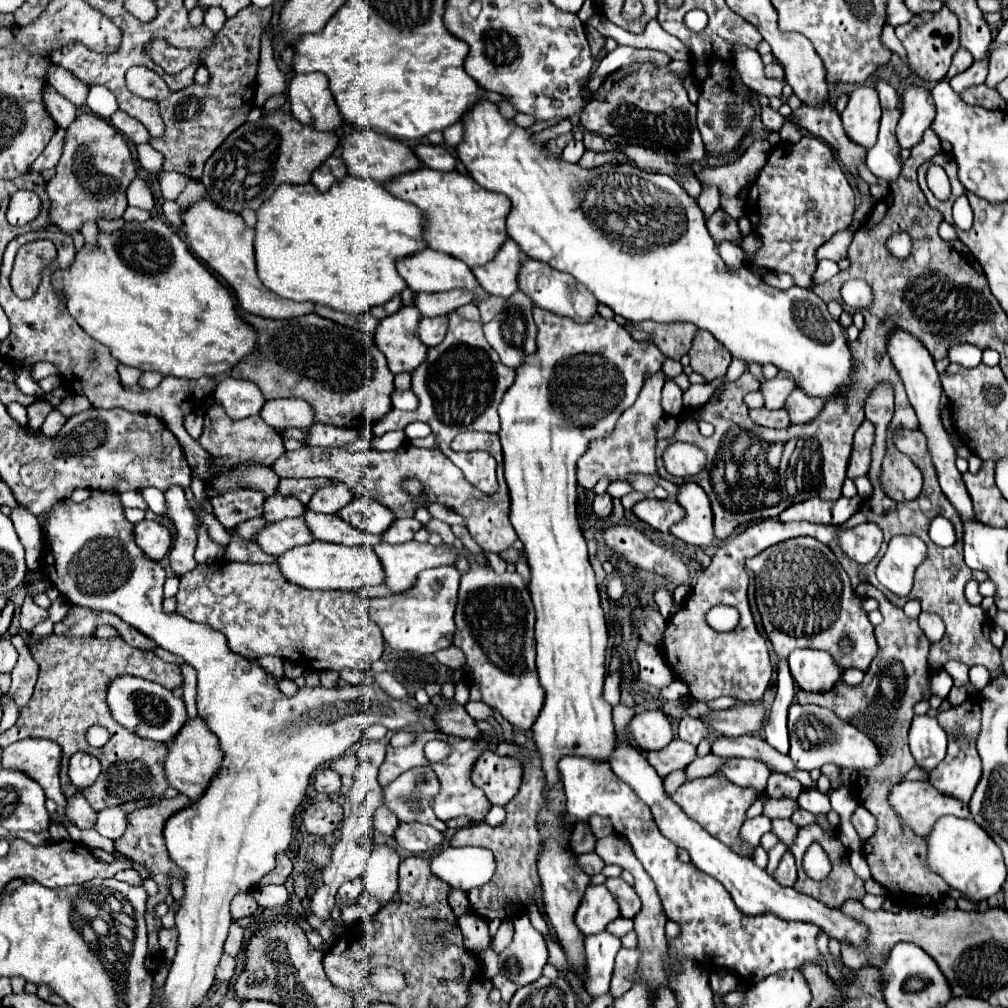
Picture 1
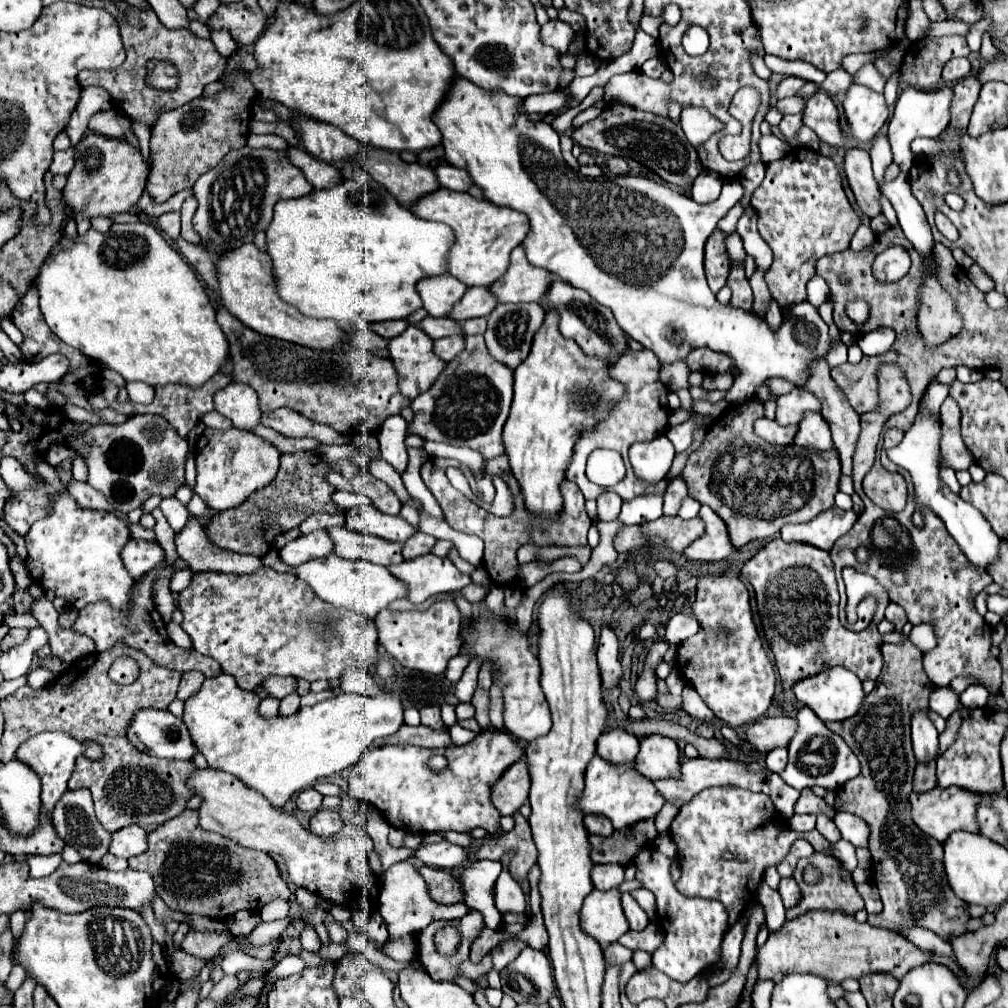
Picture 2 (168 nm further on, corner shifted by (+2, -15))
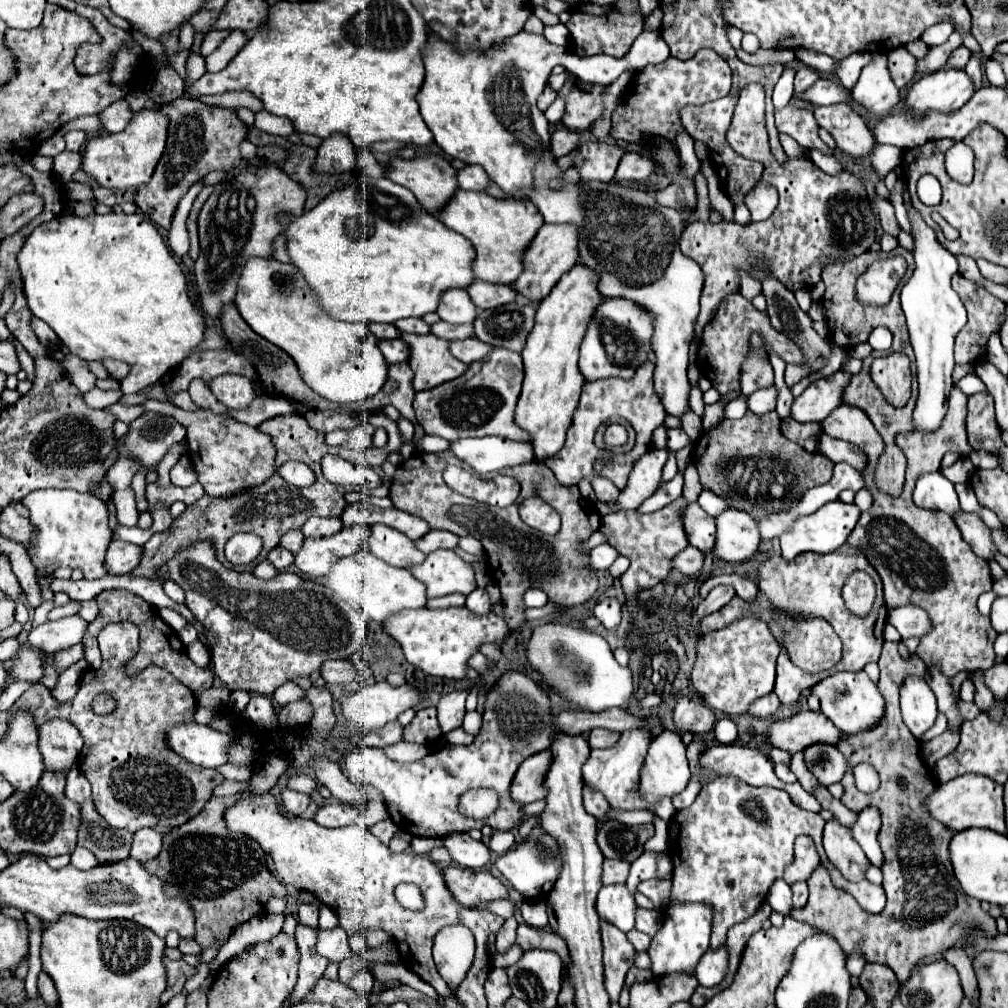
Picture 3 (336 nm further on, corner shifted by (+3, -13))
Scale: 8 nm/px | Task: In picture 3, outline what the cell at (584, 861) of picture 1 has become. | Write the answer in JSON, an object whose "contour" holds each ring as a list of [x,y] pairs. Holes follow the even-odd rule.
{"contour":[[[604,860],[602,884],[624,884],[628,878],[628,870],[630,870],[630,862]]]}

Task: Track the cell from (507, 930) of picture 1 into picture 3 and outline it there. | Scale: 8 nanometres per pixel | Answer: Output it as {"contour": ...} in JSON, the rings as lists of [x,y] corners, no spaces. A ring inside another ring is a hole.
{"contour":[[[520,924],[518,926],[516,944],[520,944],[524,950],[532,950],[532,948],[552,950],[562,958],[564,966],[568,968],[568,946],[564,946],[564,940],[558,934],[552,934],[550,930],[542,930],[542,928],[532,928],[528,924]]]}

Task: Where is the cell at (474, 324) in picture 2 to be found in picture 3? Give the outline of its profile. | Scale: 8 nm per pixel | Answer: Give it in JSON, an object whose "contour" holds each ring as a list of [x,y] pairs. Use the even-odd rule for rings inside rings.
{"contour":[[[436,322],[430,326],[430,332],[438,338],[444,340],[464,340],[470,338],[474,334],[474,326],[472,324],[448,324],[448,322]]]}

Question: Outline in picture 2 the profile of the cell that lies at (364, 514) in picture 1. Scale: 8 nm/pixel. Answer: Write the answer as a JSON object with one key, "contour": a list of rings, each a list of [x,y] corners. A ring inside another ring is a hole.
{"contour":[[[357,506],[345,512],[345,528],[359,534],[373,534],[377,538],[403,544],[417,530],[401,516],[389,516],[373,506]]]}

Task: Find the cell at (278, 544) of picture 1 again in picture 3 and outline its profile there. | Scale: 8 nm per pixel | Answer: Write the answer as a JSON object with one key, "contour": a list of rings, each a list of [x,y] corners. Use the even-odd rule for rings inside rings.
{"contour":[[[354,526],[354,528],[342,528],[334,536],[326,538],[306,538],[302,550],[296,554],[296,566],[312,576],[322,578],[326,576],[332,566],[346,556],[352,556],[366,548],[366,540],[370,534],[370,526]]]}

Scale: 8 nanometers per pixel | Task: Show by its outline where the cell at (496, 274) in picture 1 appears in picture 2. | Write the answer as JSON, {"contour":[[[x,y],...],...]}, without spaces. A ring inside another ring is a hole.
{"contour":[[[517,246],[511,252],[511,264],[501,280],[489,286],[499,302],[539,302],[551,282],[551,274],[543,268],[531,266],[525,260],[523,246]]]}

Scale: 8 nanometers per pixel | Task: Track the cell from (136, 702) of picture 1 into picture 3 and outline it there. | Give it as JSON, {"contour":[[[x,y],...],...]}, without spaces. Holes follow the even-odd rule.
{"contour":[[[192,722],[172,726],[168,734],[168,744],[176,754],[184,756],[192,764],[204,768],[218,768],[222,764],[228,764],[232,736],[210,726],[200,726]]]}

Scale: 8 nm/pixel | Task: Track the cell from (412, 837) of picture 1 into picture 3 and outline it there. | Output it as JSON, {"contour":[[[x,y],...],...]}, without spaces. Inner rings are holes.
{"contour":[[[450,834],[444,838],[444,846],[462,868],[484,868],[492,858],[490,848],[484,842],[474,840],[470,834]]]}

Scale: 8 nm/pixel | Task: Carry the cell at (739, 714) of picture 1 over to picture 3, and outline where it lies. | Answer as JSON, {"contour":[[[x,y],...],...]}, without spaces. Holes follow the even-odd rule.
{"contour":[[[802,710],[788,720],[772,722],[766,734],[772,746],[792,754],[802,752],[816,742],[836,746],[840,738],[844,738],[844,732],[840,732],[828,718],[824,718],[822,712],[812,710]]]}

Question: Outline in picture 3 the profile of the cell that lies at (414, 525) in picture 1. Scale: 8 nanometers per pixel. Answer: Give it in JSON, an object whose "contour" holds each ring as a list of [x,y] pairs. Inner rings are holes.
{"contour":[[[430,530],[426,536],[422,536],[420,540],[416,540],[416,546],[422,550],[422,552],[426,552],[426,554],[430,554],[430,552],[434,552],[434,550],[440,550],[440,548],[458,548],[458,540],[460,540],[460,536],[456,536],[456,534],[452,534],[452,532],[448,532],[448,530]]]}

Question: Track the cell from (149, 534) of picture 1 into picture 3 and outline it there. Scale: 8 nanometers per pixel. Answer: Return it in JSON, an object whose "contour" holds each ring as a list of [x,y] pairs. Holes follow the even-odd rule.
{"contour":[[[114,538],[106,552],[108,574],[130,574],[136,568],[140,554],[142,554],[142,546]]]}

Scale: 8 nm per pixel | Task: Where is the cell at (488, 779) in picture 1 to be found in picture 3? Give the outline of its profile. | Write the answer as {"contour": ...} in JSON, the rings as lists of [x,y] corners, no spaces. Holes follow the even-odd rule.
{"contour":[[[542,750],[522,762],[510,788],[514,800],[530,804],[548,794],[544,790],[544,772],[548,772],[548,762],[552,762],[552,754],[548,754],[548,750]]]}

